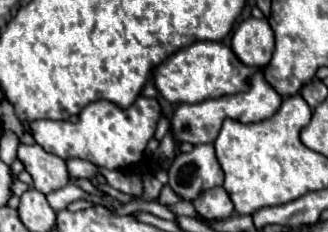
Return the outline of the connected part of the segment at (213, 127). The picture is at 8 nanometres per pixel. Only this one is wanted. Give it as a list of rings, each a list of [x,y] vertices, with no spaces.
[[[260,72],[254,74],[254,86],[248,92],[242,92],[238,96],[222,96],[222,98],[210,98],[210,100],[202,100],[196,104],[180,104],[178,110],[172,116],[172,128],[174,128],[174,140],[178,142],[188,142],[192,146],[196,144],[204,144],[204,142],[214,142],[220,126],[226,118],[238,120],[242,124],[250,124],[250,122],[262,122],[266,118],[270,118],[282,104],[282,98],[274,92],[274,88],[262,78]]]

